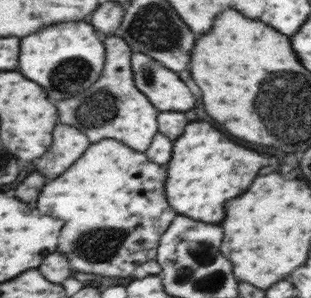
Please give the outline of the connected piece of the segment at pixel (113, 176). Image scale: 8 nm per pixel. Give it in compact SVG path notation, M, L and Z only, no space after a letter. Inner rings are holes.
M104 140L92 144L92 150L88 150L88 154L84 154L84 158L68 170L68 174L60 174L60 178L42 188L36 206L40 206L44 214L52 214L64 222L64 234L60 234L60 254L68 258L74 270L124 278L132 274L136 266L158 256L160 238L176 218L164 198L164 170L166 166L148 162L140 152L134 152L116 140Z

